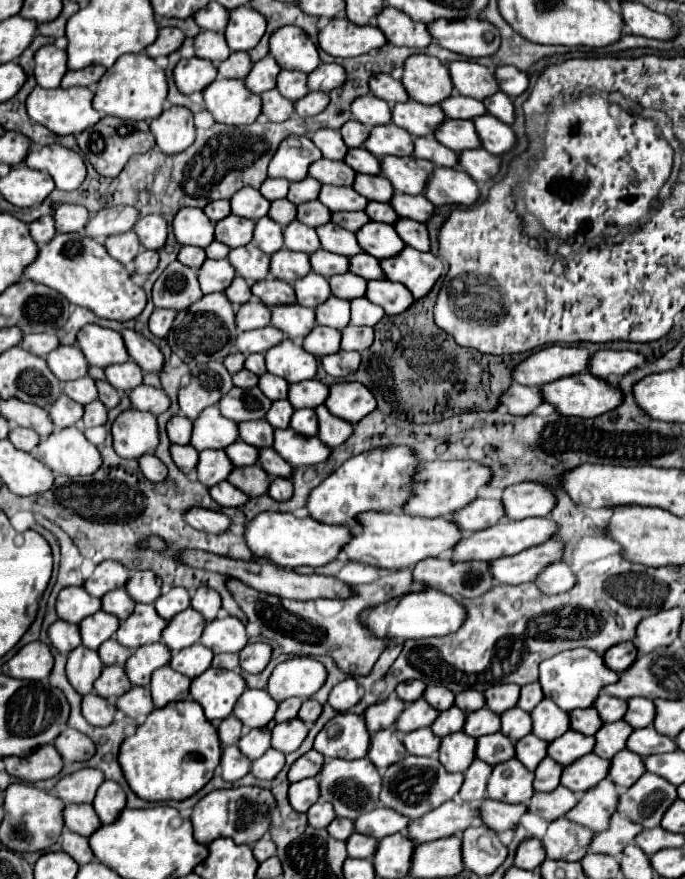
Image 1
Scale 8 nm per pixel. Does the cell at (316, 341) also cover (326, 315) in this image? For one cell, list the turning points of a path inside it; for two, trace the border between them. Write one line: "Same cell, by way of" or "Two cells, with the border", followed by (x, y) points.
Two cells, with the border (317, 324), (321, 326), (328, 326), (340, 331)

